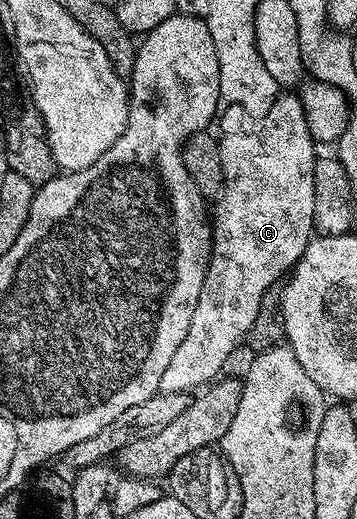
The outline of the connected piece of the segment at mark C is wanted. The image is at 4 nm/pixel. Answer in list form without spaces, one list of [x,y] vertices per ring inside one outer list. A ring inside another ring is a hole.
[[[293,91],[282,92],[256,124],[254,129],[246,133],[233,133],[230,137],[220,138],[221,170],[225,186],[221,188],[220,197],[216,198],[214,205],[217,206],[211,209],[213,254],[209,256],[203,291],[199,291],[199,303],[195,303],[195,315],[191,315],[191,327],[187,327],[183,343],[175,347],[175,356],[171,358],[171,363],[167,363],[167,371],[163,371],[162,393],[192,394],[222,376],[221,368],[228,363],[229,356],[248,338],[251,323],[255,323],[255,315],[259,315],[263,295],[267,295],[267,291],[292,270],[303,255],[310,237],[314,236],[313,171],[319,149],[308,129],[300,96]]]

